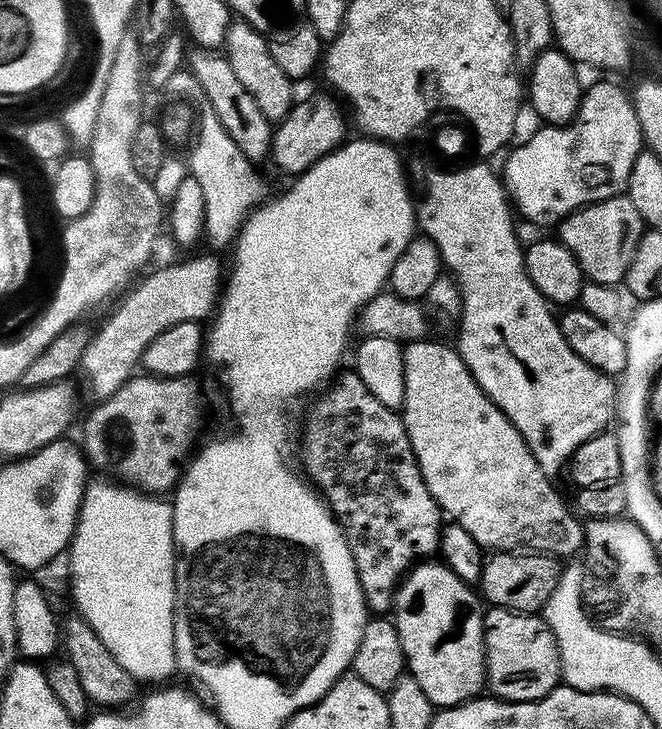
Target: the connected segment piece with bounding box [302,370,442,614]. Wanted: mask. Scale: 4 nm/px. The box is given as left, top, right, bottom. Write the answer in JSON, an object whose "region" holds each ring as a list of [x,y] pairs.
{"region":[[[354,370],[343,372],[315,397],[316,405],[304,428],[302,472],[318,489],[348,538],[367,611],[384,614],[387,608],[389,611],[393,607],[397,587],[405,573],[421,558],[437,555],[442,510],[436,505],[436,500],[422,478],[422,470],[414,458],[414,450],[406,434],[403,415],[395,408],[382,406],[382,402],[378,402],[378,398],[366,390],[366,382],[362,382]]]}

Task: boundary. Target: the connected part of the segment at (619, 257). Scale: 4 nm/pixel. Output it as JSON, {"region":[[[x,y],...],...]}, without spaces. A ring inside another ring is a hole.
{"region":[[[627,194],[611,196],[605,200],[599,200],[593,204],[586,205],[585,208],[579,208],[576,212],[570,213],[564,217],[558,225],[558,239],[561,244],[565,244],[574,254],[574,258],[580,263],[580,269],[584,271],[585,277],[594,284],[619,285],[627,277],[630,270],[630,262],[640,245],[640,239],[644,237],[646,225],[644,219],[638,214],[634,202],[630,202]]]}

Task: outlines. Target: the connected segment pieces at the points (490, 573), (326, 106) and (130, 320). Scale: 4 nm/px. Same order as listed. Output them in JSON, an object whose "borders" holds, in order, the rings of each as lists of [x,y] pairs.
{"borders":[[[[535,550],[493,551],[482,566],[478,588],[489,605],[509,608],[512,612],[536,614],[548,605],[554,590],[560,587],[560,564],[557,557]]],[[[335,95],[332,96],[312,96],[301,104],[300,101],[293,103],[288,115],[275,125],[270,160],[271,163],[276,163],[277,170],[285,172],[288,178],[301,176],[307,168],[314,166],[323,156],[329,156],[345,143],[346,112],[341,101]]],[[[192,256],[181,264],[168,264],[165,268],[150,273],[136,289],[134,288],[123,297],[125,300],[113,310],[112,317],[97,330],[96,336],[94,332],[80,359],[79,371],[84,372],[84,380],[96,398],[112,396],[127,380],[132,379],[132,367],[141,363],[146,346],[150,346],[150,342],[154,342],[154,338],[158,338],[162,330],[178,326],[178,322],[204,322],[204,319],[207,321],[215,313],[222,295],[222,268],[220,272],[220,264],[212,256]]]]}

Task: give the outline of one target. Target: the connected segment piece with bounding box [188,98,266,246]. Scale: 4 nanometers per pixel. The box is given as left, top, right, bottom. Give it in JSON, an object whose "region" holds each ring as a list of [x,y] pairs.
{"region":[[[203,98],[197,99],[194,105],[195,115],[200,115],[200,133],[195,133],[196,145],[188,156],[188,168],[191,179],[202,186],[204,199],[204,230],[207,239],[216,244],[231,245],[240,232],[240,226],[248,218],[248,213],[265,203],[264,180],[257,169],[238,150],[234,138],[222,130],[222,122],[214,114],[210,102]]]}

